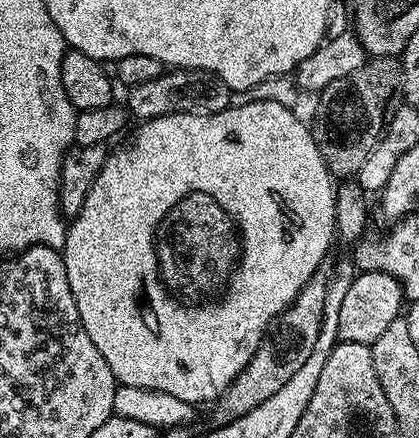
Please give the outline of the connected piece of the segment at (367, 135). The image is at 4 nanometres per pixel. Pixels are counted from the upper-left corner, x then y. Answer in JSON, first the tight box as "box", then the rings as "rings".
{"box":[309,56,403,177],"rings":[[[377,56],[364,59],[363,65],[357,70],[353,70],[353,74],[345,74],[345,78],[337,78],[337,82],[329,82],[329,86],[325,86],[325,90],[318,93],[317,100],[319,100],[319,105],[315,108],[315,121],[310,121],[309,127],[311,129],[312,138],[317,142],[317,150],[321,150],[321,158],[325,162],[325,166],[331,171],[332,177],[358,177],[361,165],[365,162],[365,158],[369,158],[369,154],[373,154],[373,146],[377,146],[377,142],[381,142],[383,132],[387,128],[387,123],[391,121],[392,114],[398,110],[403,100],[403,65],[394,56]]]}

